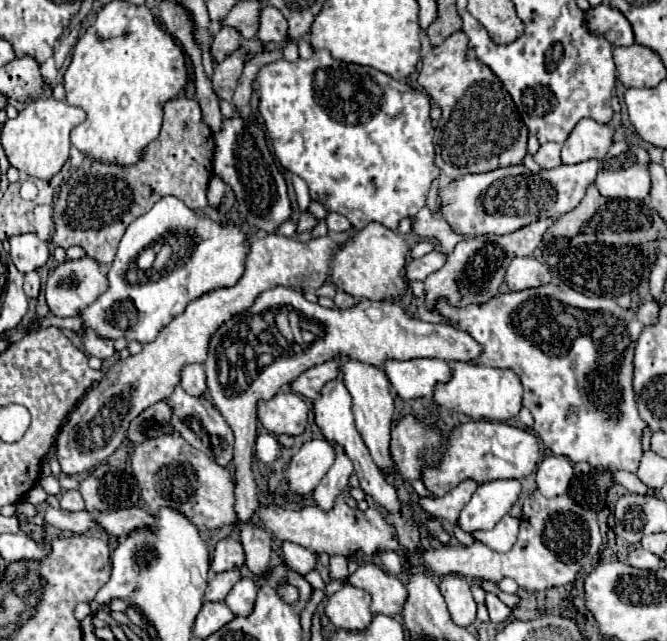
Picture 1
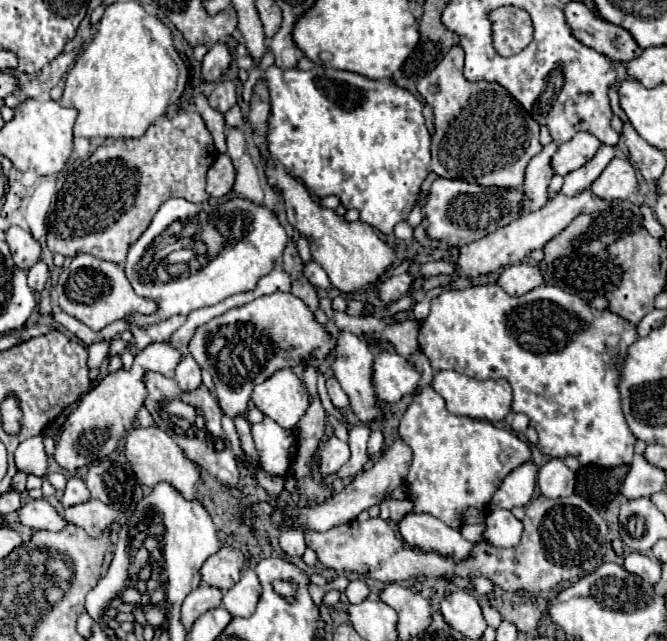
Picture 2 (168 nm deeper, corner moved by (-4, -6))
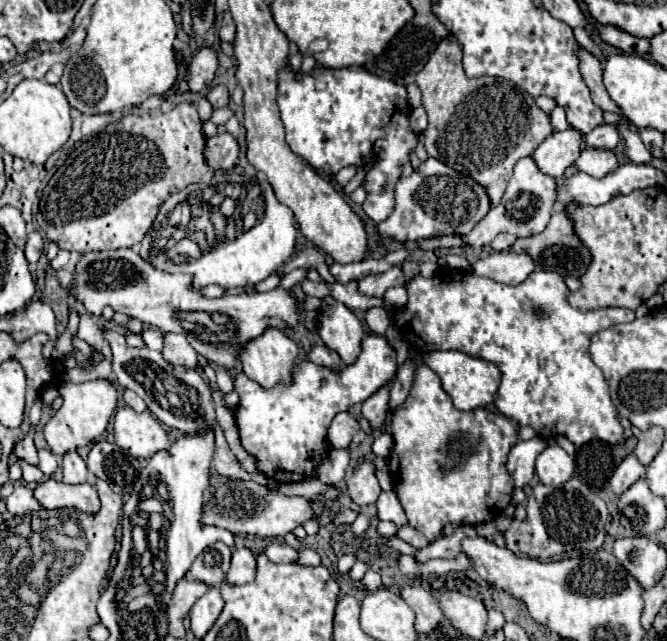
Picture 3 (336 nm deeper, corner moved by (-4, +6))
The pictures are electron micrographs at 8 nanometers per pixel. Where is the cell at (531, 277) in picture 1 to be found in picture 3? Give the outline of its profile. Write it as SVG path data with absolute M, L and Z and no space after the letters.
M494 252L472 264L472 272L476 276L486 276L510 286L524 282L532 270L534 270L532 258L528 254L514 252Z

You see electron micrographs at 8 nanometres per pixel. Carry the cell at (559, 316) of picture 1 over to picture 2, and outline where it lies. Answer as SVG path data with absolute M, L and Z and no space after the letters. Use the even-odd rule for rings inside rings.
M470 286L464 290L450 290L450 292L442 292L438 296L434 296L430 300L430 314L428 318L422 322L420 334L418 334L418 342L420 342L420 350L426 354L426 358L430 360L430 366L434 372L440 370L456 370L460 374L484 380L484 378L504 378L510 382L512 390L514 390L514 402L512 402L512 410L514 412L524 412L530 418L530 426L536 428L538 432L538 450L544 456L550 458L566 458L566 456L574 456L578 458L580 464L598 464L604 468L616 468L622 464L632 464L634 458L634 444L636 444L636 436L630 432L624 412L622 412L622 402L620 402L620 390L618 390L618 380L620 380L620 368L624 366L624 358L626 358L626 350L628 346L632 346L638 340L638 330L636 324L624 320L622 316L610 312L610 310L598 310L594 308L590 302L562 290L556 286L540 286L530 290L524 296L508 296L500 286ZM608 348L616 348L618 352L618 368L612 366L612 358L608 354Z

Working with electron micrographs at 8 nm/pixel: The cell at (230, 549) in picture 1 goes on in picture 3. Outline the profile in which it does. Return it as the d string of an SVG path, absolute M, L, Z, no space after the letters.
M216 542L194 560L190 574L206 586L218 586L226 580L230 568L230 554L232 552L224 542Z

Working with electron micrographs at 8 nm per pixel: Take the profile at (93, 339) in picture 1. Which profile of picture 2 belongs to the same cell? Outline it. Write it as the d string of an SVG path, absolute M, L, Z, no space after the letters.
M112 336L110 340L98 340L98 342L92 342L88 346L88 368L98 368L106 358L108 358L108 352L110 352L110 344L114 340L120 340L120 336Z

